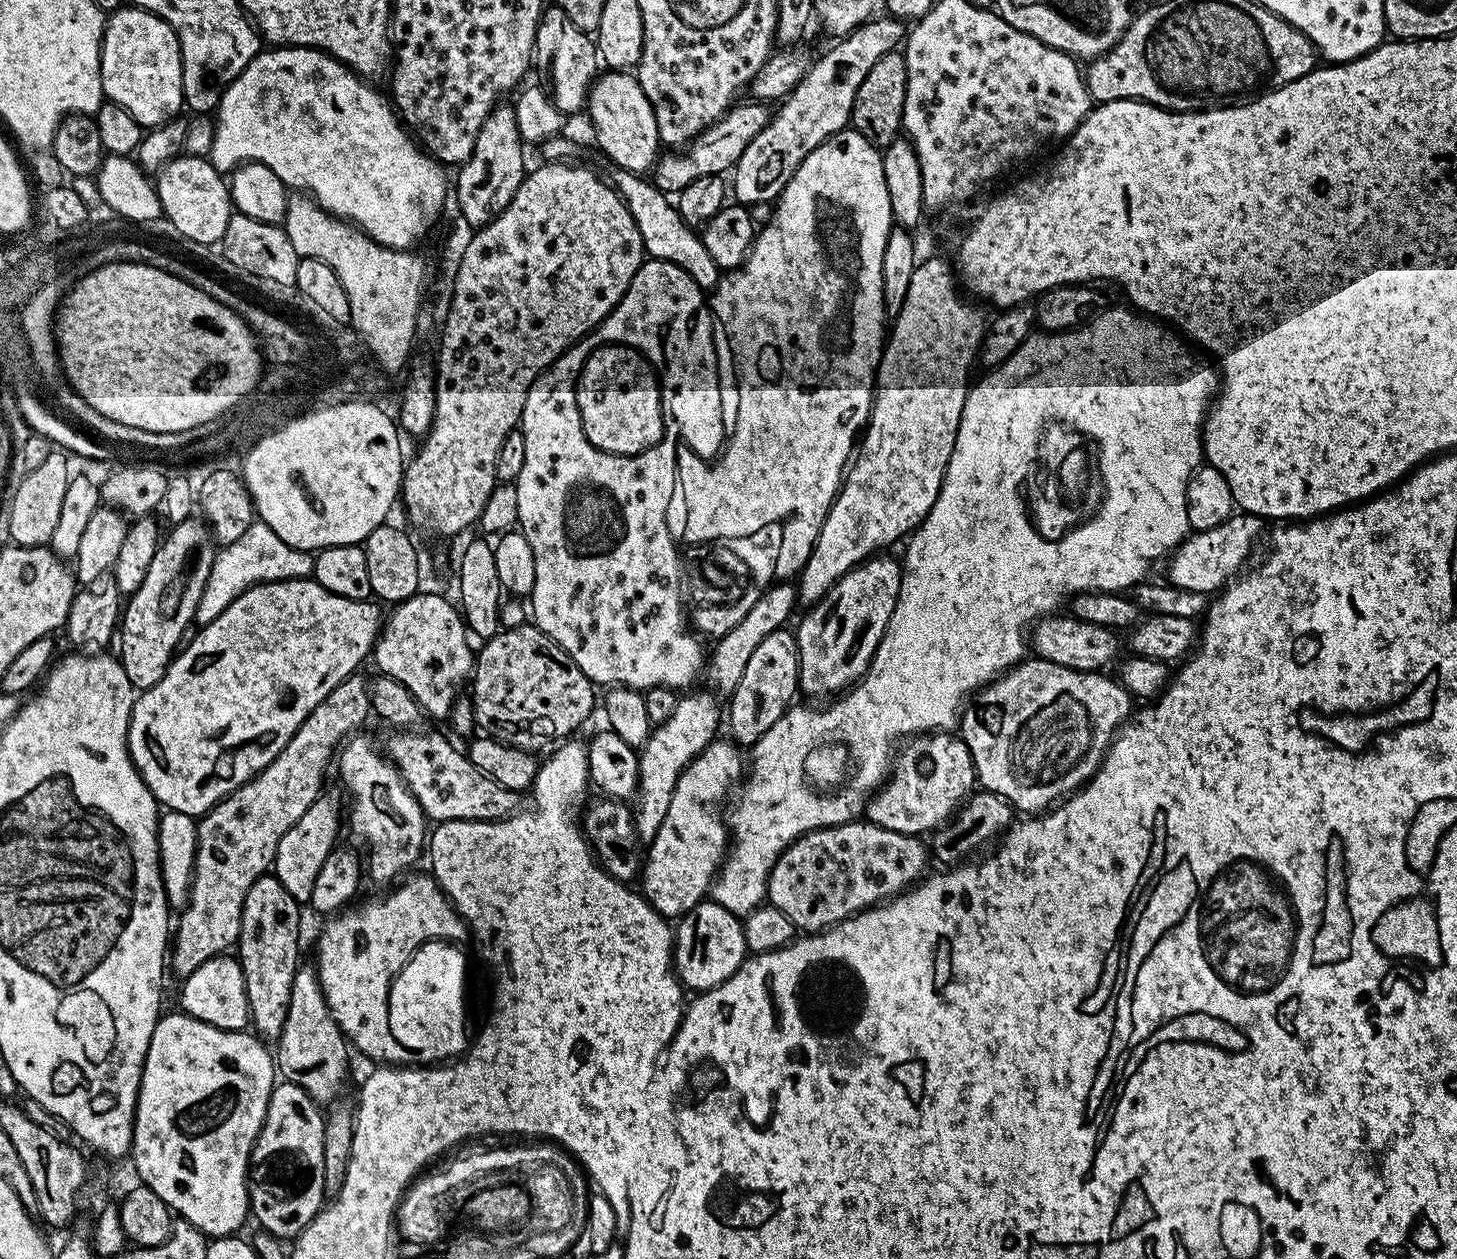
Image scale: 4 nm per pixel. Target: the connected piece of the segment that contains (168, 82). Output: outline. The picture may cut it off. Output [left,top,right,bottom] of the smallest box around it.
[100,6,185,130]

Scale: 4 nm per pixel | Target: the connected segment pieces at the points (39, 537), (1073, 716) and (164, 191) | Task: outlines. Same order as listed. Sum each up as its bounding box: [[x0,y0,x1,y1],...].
[[8,450,70,548],[958,658,1133,814],[154,154,234,245]]

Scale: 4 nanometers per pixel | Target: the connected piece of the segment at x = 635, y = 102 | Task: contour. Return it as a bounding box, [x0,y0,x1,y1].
[586,70,662,174]

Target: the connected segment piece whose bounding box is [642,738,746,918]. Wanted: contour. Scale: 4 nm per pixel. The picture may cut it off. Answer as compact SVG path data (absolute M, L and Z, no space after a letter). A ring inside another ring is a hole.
M717 738L686 766L686 770L678 778L674 786L674 794L670 798L670 810L666 810L666 818L662 826L658 826L658 834L650 841L646 848L646 855L642 860L642 880L644 876L644 889L642 895L659 916L665 918L683 917L685 912L696 907L705 899L706 893L711 889L712 881L726 855L730 844L730 832L725 821L720 820L720 812L716 804L724 800L732 780L745 771L746 760L740 757L741 749L731 739Z

